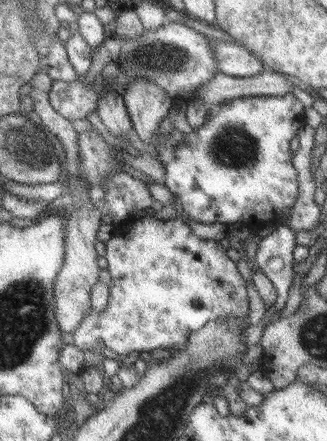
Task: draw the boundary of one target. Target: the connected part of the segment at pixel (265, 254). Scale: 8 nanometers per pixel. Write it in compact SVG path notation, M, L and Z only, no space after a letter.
M278 226L270 236L262 238L262 242L256 248L256 266L270 278L270 282L278 290L276 302L266 310L266 318L270 320L276 312L280 312L286 306L286 294L292 284L292 250L294 250L294 230L288 226Z

